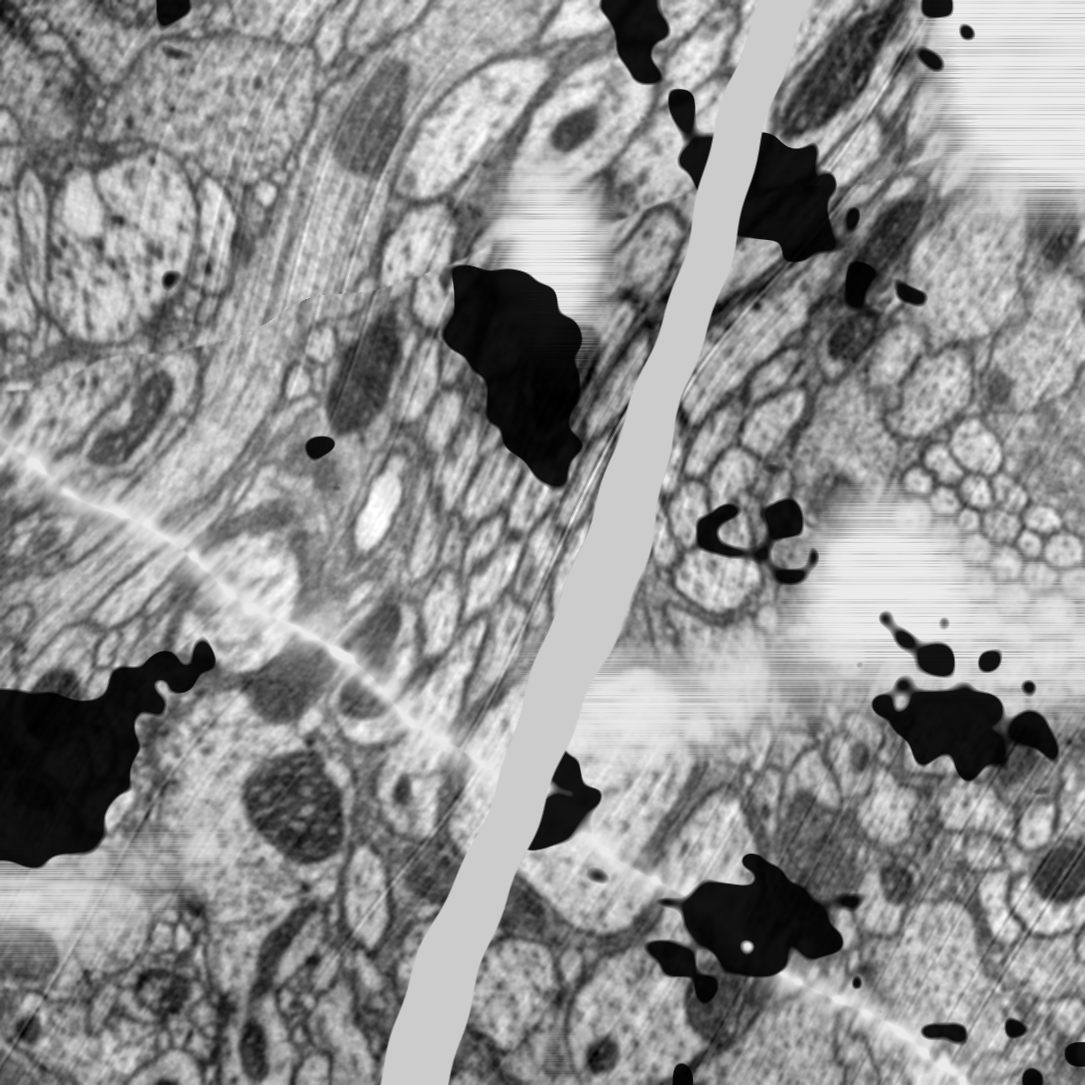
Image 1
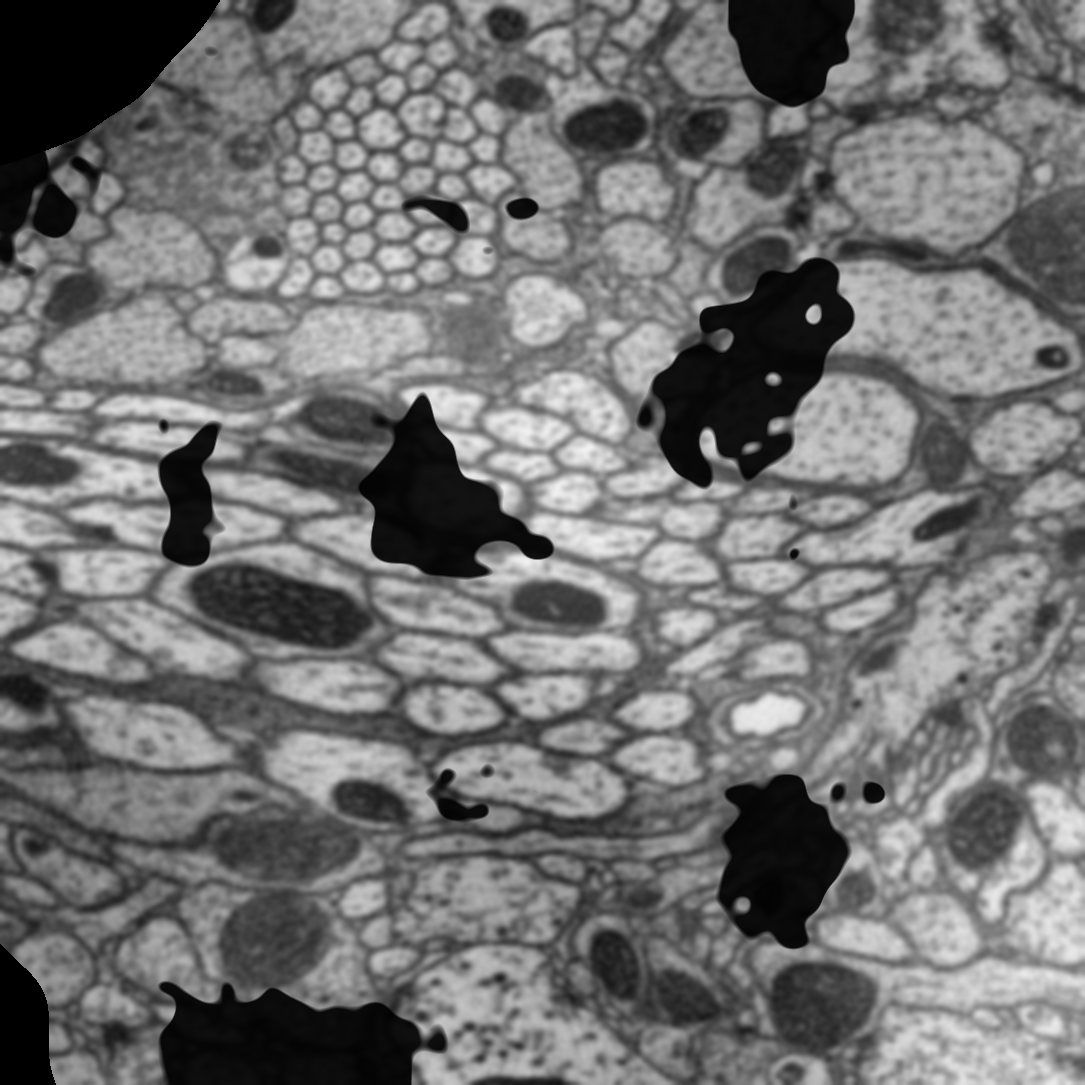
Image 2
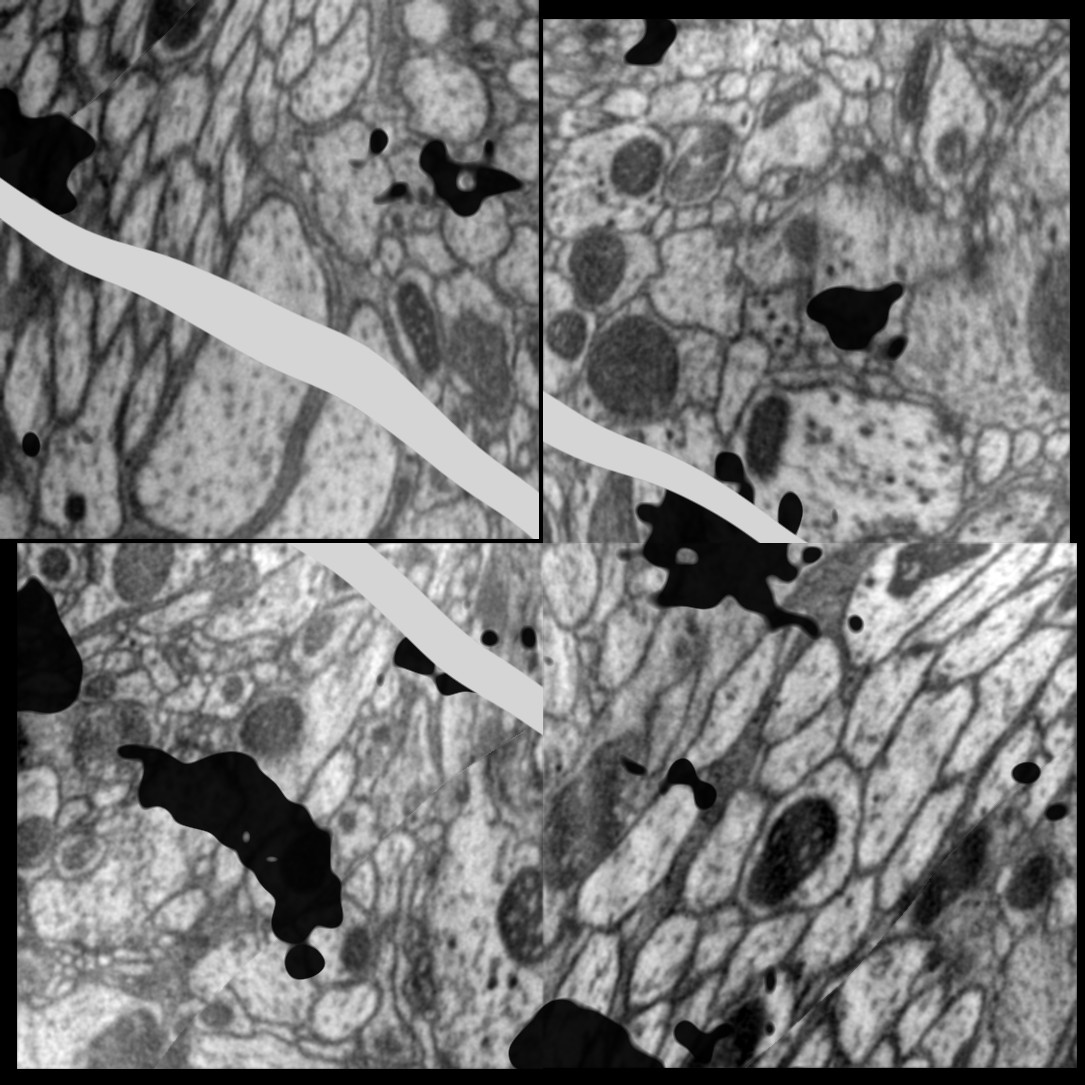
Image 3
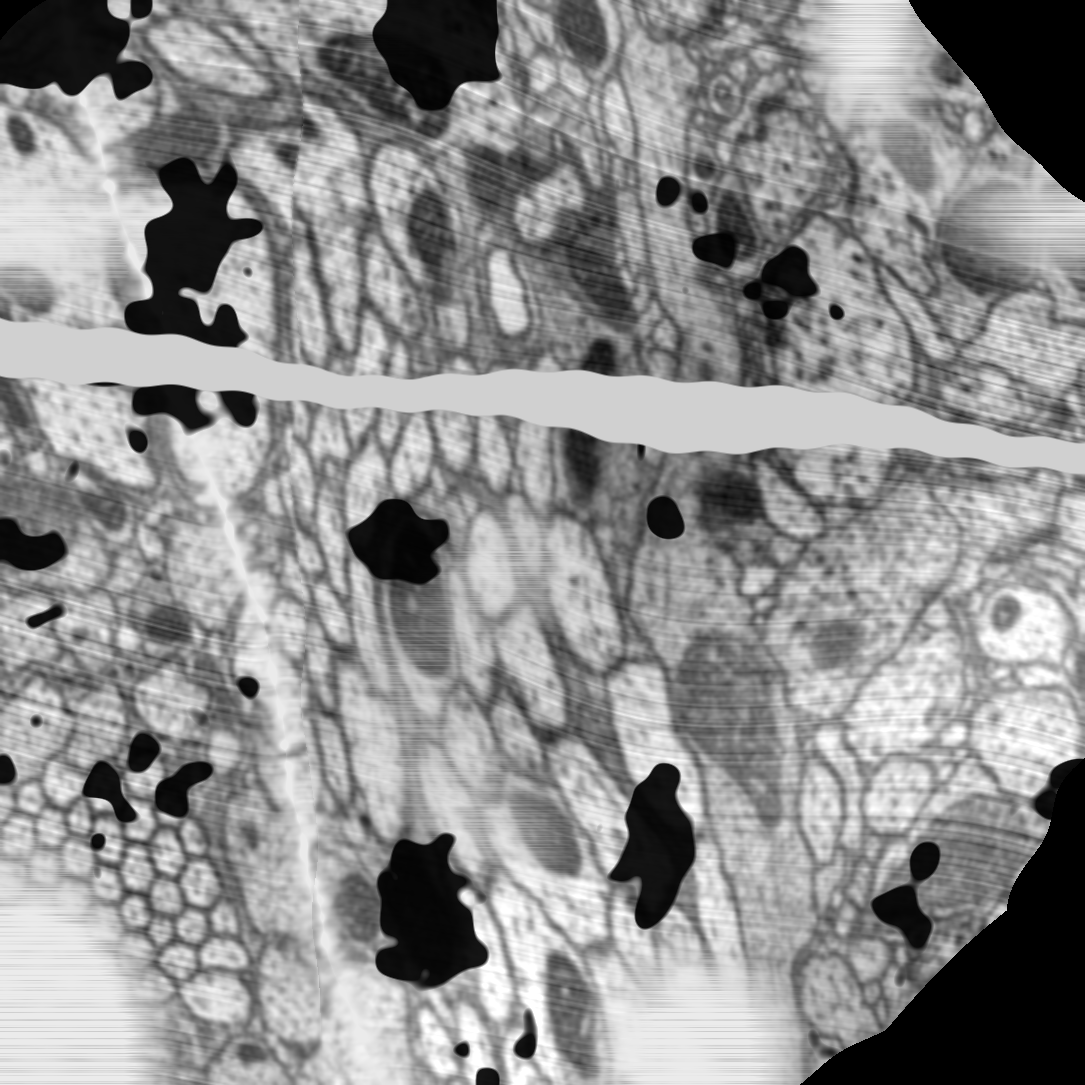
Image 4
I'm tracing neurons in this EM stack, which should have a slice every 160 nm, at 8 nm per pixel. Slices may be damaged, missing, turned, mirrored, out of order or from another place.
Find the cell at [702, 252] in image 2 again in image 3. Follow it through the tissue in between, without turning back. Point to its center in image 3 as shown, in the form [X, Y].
[428, 248]

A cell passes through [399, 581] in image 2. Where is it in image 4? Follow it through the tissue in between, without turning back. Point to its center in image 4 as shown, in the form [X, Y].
[470, 746]

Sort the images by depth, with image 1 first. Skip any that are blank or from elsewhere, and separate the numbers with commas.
1, 4, 3, 2

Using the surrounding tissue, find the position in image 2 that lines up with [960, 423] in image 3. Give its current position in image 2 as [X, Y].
[397, 998]

